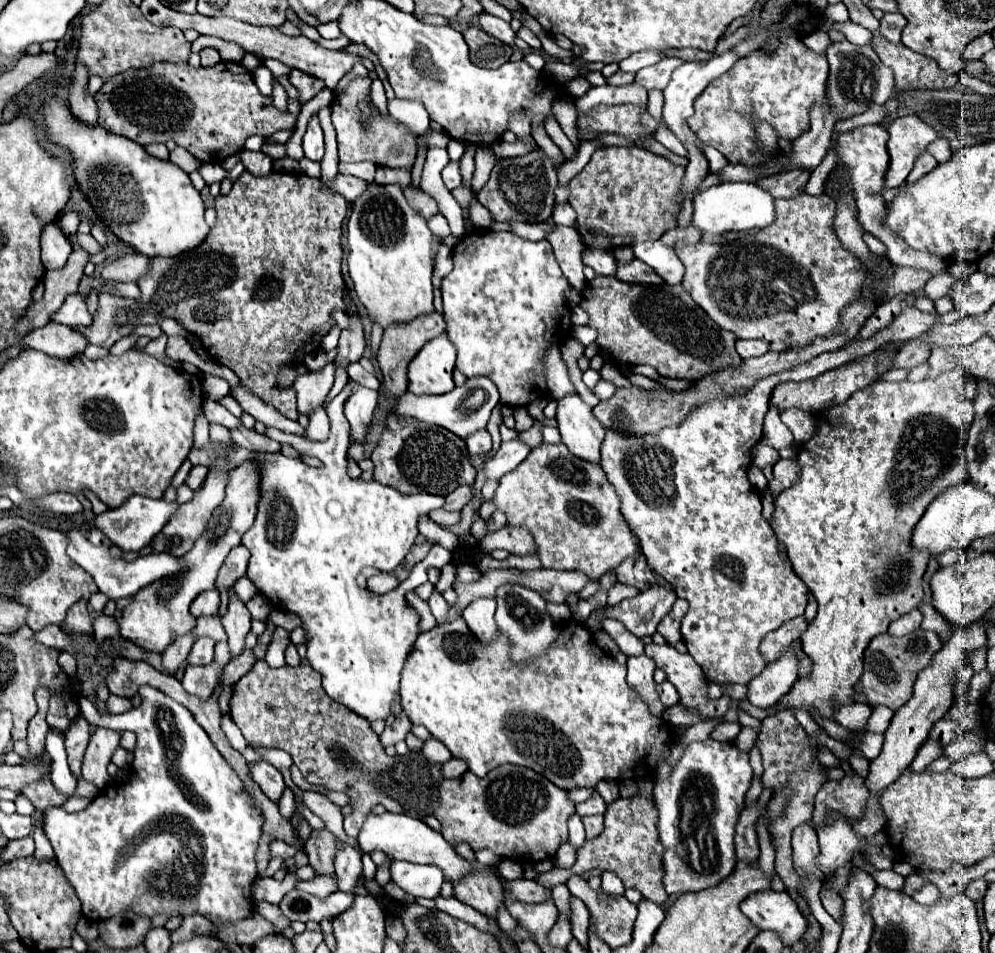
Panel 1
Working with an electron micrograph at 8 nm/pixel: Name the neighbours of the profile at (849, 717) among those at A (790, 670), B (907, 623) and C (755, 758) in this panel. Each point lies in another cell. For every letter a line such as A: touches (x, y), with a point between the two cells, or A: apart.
A: apart
B: apart
C: apart

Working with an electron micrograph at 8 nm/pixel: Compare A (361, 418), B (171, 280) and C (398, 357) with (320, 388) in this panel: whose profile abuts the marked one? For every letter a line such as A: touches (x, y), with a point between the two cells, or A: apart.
A: apart
B: touches (296, 399)
C: apart

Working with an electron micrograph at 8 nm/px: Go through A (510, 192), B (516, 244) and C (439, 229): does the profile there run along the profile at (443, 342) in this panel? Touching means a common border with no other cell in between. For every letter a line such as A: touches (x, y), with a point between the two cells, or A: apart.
A: apart
B: touches (453, 346)
C: apart

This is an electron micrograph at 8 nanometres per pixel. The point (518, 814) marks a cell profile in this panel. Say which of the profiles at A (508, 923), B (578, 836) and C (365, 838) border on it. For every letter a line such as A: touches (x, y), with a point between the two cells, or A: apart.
A: apart
B: touches (567, 825)
C: touches (447, 840)

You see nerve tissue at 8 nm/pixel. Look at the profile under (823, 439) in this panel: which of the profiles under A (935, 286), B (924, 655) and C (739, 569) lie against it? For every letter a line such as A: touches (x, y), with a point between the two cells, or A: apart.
A: apart
B: touches (862, 663)
C: touches (799, 577)

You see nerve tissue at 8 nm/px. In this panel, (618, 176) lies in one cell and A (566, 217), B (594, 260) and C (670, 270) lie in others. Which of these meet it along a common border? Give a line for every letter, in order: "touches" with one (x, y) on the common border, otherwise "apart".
A: touches (575, 213)
B: touches (598, 249)
C: touches (644, 240)

